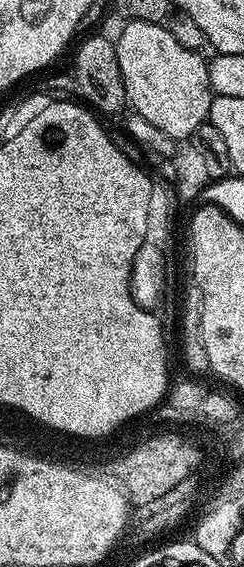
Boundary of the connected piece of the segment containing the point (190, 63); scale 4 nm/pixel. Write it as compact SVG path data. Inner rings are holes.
M127 20L122 34L114 41L116 63L120 63L120 75L124 79L124 91L129 108L143 116L155 127L177 143L185 142L210 116L212 92L209 87L207 58L202 58L194 49L189 49L174 33L169 33L165 24L157 21Z

